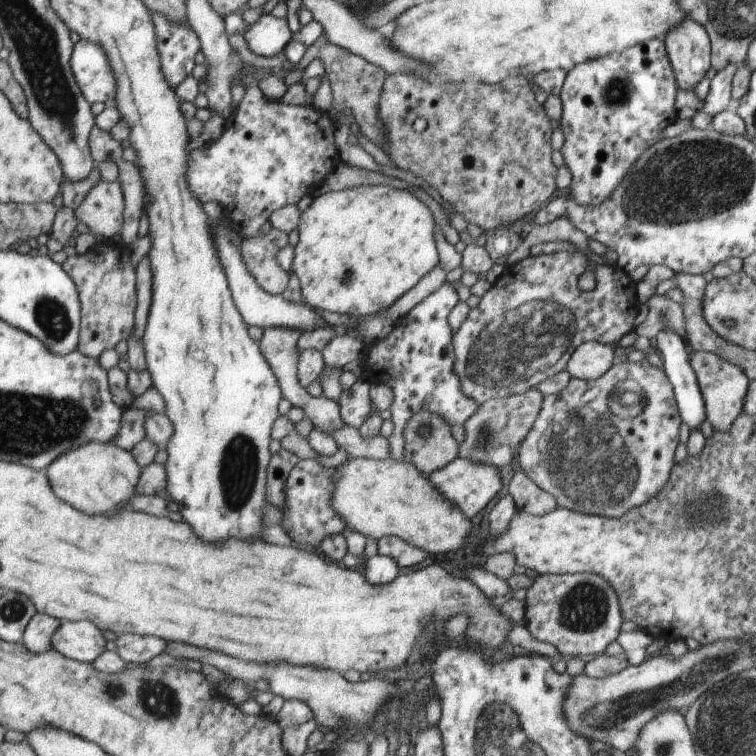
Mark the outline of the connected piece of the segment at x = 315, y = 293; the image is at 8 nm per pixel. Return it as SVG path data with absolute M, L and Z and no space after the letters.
M379 184L327 191L313 198L303 210L296 230L297 243L290 270L299 280L302 301L323 312L362 318L378 315L437 264L433 218L427 206L407 189Z

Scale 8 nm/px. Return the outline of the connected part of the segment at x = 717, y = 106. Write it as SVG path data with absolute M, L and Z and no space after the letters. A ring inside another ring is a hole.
M728 65L717 71L709 82L708 92L702 100L702 112L713 116L722 110L732 107L730 102L731 79L736 71L736 65Z

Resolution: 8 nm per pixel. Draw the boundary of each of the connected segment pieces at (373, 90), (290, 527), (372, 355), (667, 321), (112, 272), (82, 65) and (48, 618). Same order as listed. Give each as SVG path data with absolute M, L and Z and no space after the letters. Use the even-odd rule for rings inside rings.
M322 34L315 42L306 47L298 63L290 66L290 71L304 69L314 58L320 58L324 64L325 74L327 74L331 89L331 110L329 112L333 114L334 121L342 121L342 113L347 108L351 111L351 125L356 127L372 143L384 150L386 131L376 113L380 90L385 77L383 70L347 49L328 43Z
M298 459L289 471L282 488L284 505L280 527L293 543L319 546L324 538L335 537L345 528L344 520L336 514L331 504L334 492L332 477L335 472L335 468L323 467L315 459Z
M447 283L432 292L393 323L392 329L382 338L363 343L359 356L360 378L369 386L386 384L392 398L388 410L392 431L387 440L390 456L399 461L404 452L404 429L409 420L420 411L428 411L443 419L449 426L464 424L479 408L479 402L463 392L455 371L455 351L451 350L451 330L447 314L457 304L458 296Z
M651 295L646 298L648 312L645 319L637 325L634 330L636 336L645 336L645 338L653 338L663 329L673 329L679 333L686 342L686 332L684 329L684 318L681 304L671 301L665 295Z
M105 239L99 242L94 249L84 255L72 255L62 264L68 271L69 276L76 282L76 287L80 293L80 303L82 306L82 325L80 326L80 344L77 350L85 356L99 358L103 350L115 348L121 340L127 342L133 332L133 308L135 308L135 269L130 258L132 252L129 246L121 241Z
M80 39L74 45L72 69L85 98L92 102L107 102L117 96L117 79L108 56L99 44Z
M35 613L24 634L23 644L35 653L44 653L53 648L53 635L60 629L63 621L53 615Z

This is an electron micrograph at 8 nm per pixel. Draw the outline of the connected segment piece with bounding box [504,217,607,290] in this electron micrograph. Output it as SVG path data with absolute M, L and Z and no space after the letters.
M557 217L551 222L544 225L531 226L527 229L525 237L519 246L507 255L504 267L514 265L516 262L522 260L529 255L530 246L539 244L540 242L559 242L559 240L569 241L574 244L577 250L589 254L591 264L589 266L589 274L585 274L585 282L581 282L581 286L585 286L585 290L592 290L595 286L594 270L597 265L604 263L602 256L592 253L587 248L588 236L581 231L578 231L567 217Z

